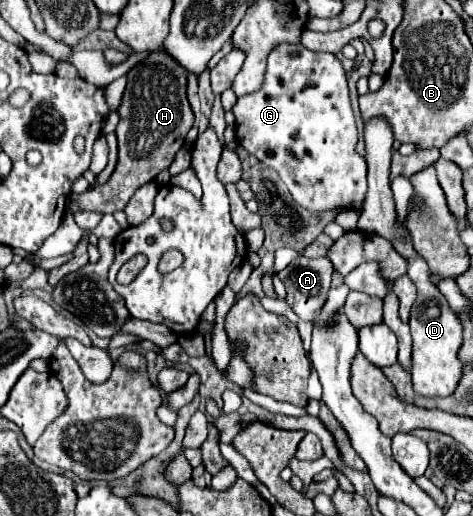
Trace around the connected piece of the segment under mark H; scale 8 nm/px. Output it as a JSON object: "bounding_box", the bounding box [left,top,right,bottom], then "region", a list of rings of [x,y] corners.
{"bounding_box":[67,51,195,215],"region":[[[165,51],[151,53],[127,73],[127,87],[117,113],[121,117],[115,131],[119,139],[119,163],[107,183],[89,187],[85,193],[73,193],[69,197],[67,207],[73,213],[77,209],[99,211],[103,215],[123,211],[141,185],[153,181],[159,171],[171,165],[195,121],[187,99],[187,69],[175,63],[175,59],[171,59]]]}

